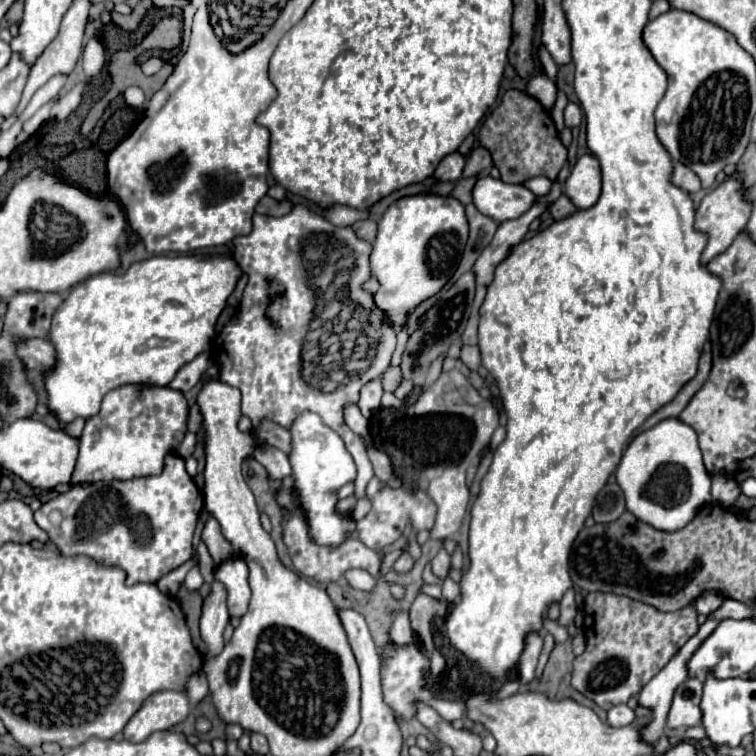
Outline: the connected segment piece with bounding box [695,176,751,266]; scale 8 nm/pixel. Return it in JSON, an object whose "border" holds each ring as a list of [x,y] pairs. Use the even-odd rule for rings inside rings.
{"border":[[[737,176],[719,184],[713,192],[709,192],[703,198],[703,202],[697,210],[697,216],[695,216],[695,228],[699,232],[707,234],[707,246],[701,254],[701,264],[703,266],[709,264],[717,254],[725,252],[731,246],[735,236],[745,228],[745,224],[749,220],[749,214],[751,214],[751,204],[745,202],[745,192],[741,190],[741,182],[739,182]]]}

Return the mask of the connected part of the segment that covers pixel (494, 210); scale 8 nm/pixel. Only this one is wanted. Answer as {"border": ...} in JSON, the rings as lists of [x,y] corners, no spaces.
{"border":[[[479,176],[473,186],[473,202],[481,214],[495,222],[503,222],[527,212],[535,202],[535,194],[521,184],[507,184],[491,176]]]}

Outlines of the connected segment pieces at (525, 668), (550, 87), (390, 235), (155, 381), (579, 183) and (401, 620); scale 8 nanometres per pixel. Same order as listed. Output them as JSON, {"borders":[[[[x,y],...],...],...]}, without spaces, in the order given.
{"borders":[[[[529,634],[527,636],[527,646],[525,646],[525,650],[521,654],[521,662],[519,662],[519,682],[521,684],[531,684],[533,682],[541,648],[543,648],[543,638],[539,634]]],[[[531,76],[529,82],[527,82],[527,94],[531,94],[533,98],[537,98],[547,110],[555,104],[555,98],[557,98],[557,88],[555,84],[547,78],[547,76]]],[[[405,196],[393,202],[385,214],[379,220],[377,226],[377,238],[373,242],[373,252],[369,256],[371,264],[371,276],[379,280],[379,290],[373,294],[373,300],[377,308],[383,312],[385,324],[391,324],[395,330],[401,330],[407,326],[407,320],[411,312],[427,298],[435,296],[455,274],[457,264],[461,260],[463,248],[467,244],[467,218],[465,208],[459,200],[449,196]]],[[[179,254],[179,256],[153,256],[153,258],[147,258],[143,262],[135,262],[127,272],[121,272],[121,274],[113,274],[113,272],[97,274],[97,276],[91,276],[91,278],[79,282],[63,298],[63,304],[55,310],[55,316],[53,316],[49,332],[47,332],[47,342],[51,342],[53,348],[55,348],[55,364],[45,374],[45,390],[47,390],[47,408],[49,408],[49,412],[59,422],[73,422],[75,418],[87,420],[87,418],[99,414],[101,400],[109,390],[115,390],[115,388],[127,386],[127,384],[139,386],[143,382],[147,382],[151,386],[167,386],[173,380],[173,376],[179,372],[179,368],[183,368],[197,354],[207,350],[207,342],[215,336],[215,322],[217,322],[221,310],[225,308],[225,302],[227,302],[229,294],[233,292],[239,278],[241,278],[241,268],[231,256],[183,256],[183,254]]],[[[585,154],[577,160],[569,178],[565,180],[565,194],[577,210],[587,210],[599,200],[601,168],[595,156]]],[[[399,612],[399,614],[393,614],[393,624],[391,624],[391,638],[397,642],[397,644],[407,644],[411,642],[413,638],[413,630],[409,626],[409,614],[407,612]]]]}

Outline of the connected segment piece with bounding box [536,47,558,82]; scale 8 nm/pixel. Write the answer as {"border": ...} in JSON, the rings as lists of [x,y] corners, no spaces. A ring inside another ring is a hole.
{"border":[[[539,47],[536,50],[536,55],[541,62],[547,76],[553,81],[557,80],[558,67],[552,59],[549,52],[544,47]]]}

